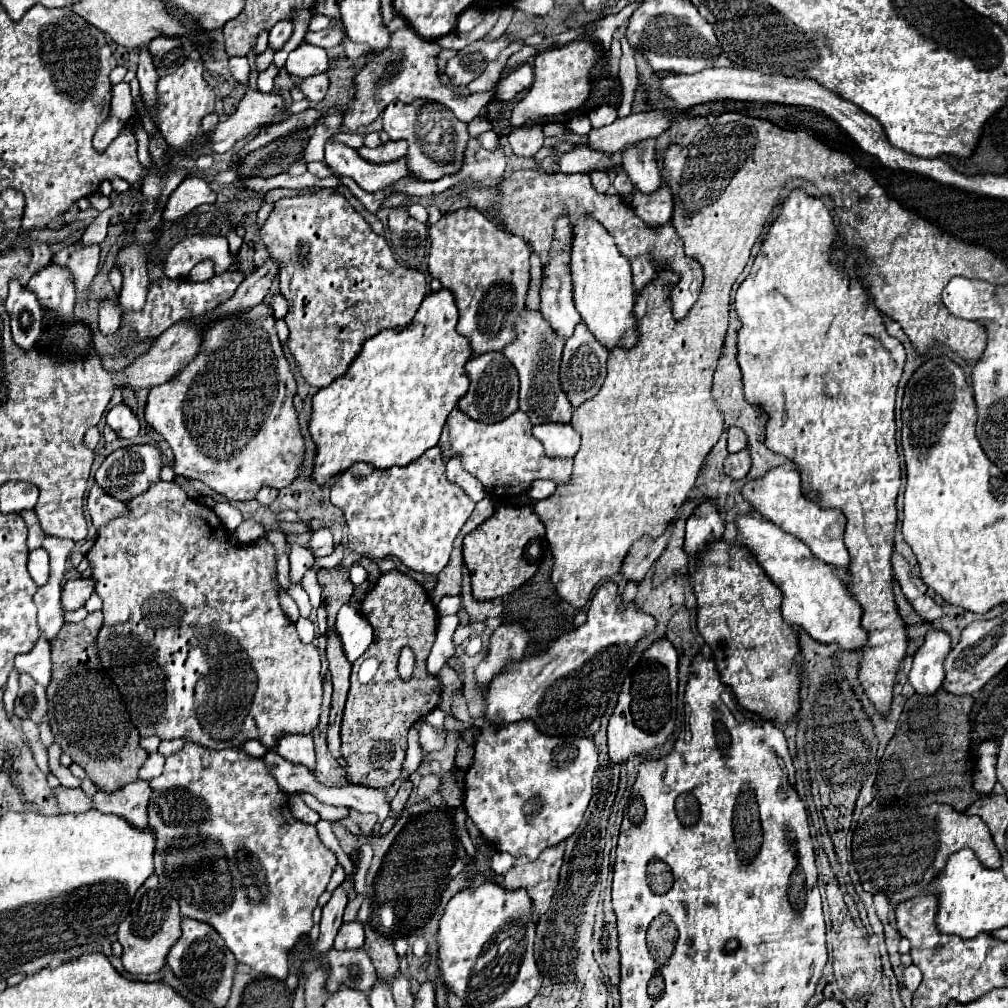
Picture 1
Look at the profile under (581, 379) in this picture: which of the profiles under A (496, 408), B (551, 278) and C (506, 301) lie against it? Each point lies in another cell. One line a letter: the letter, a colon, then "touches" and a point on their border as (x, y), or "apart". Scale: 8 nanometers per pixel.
A: apart
B: touches (573, 332)
C: apart

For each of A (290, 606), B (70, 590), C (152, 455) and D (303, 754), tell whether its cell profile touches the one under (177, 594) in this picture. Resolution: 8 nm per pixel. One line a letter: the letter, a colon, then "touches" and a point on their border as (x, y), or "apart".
A: touches (281, 608)
B: touches (92, 582)
C: touches (145, 492)
D: touches (290, 734)

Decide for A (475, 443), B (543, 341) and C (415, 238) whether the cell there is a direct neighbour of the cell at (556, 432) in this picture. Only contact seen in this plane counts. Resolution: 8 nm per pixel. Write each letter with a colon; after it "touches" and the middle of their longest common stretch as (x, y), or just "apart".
A: touches (544, 449)
B: touches (552, 422)
C: apart

